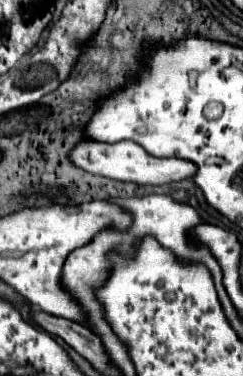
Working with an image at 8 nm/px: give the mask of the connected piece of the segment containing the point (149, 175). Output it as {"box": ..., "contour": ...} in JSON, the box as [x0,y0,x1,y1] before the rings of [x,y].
{"box":[73,140,197,184],"contour":[[[85,140],[77,150],[73,150],[73,160],[77,166],[83,170],[89,170],[91,174],[101,174],[105,178],[121,180],[121,182],[135,182],[135,184],[169,184],[169,182],[179,182],[185,178],[195,176],[197,166],[189,160],[181,158],[157,158],[151,156],[141,144],[131,142],[131,140],[121,140],[117,144],[101,144],[93,140]]]}

